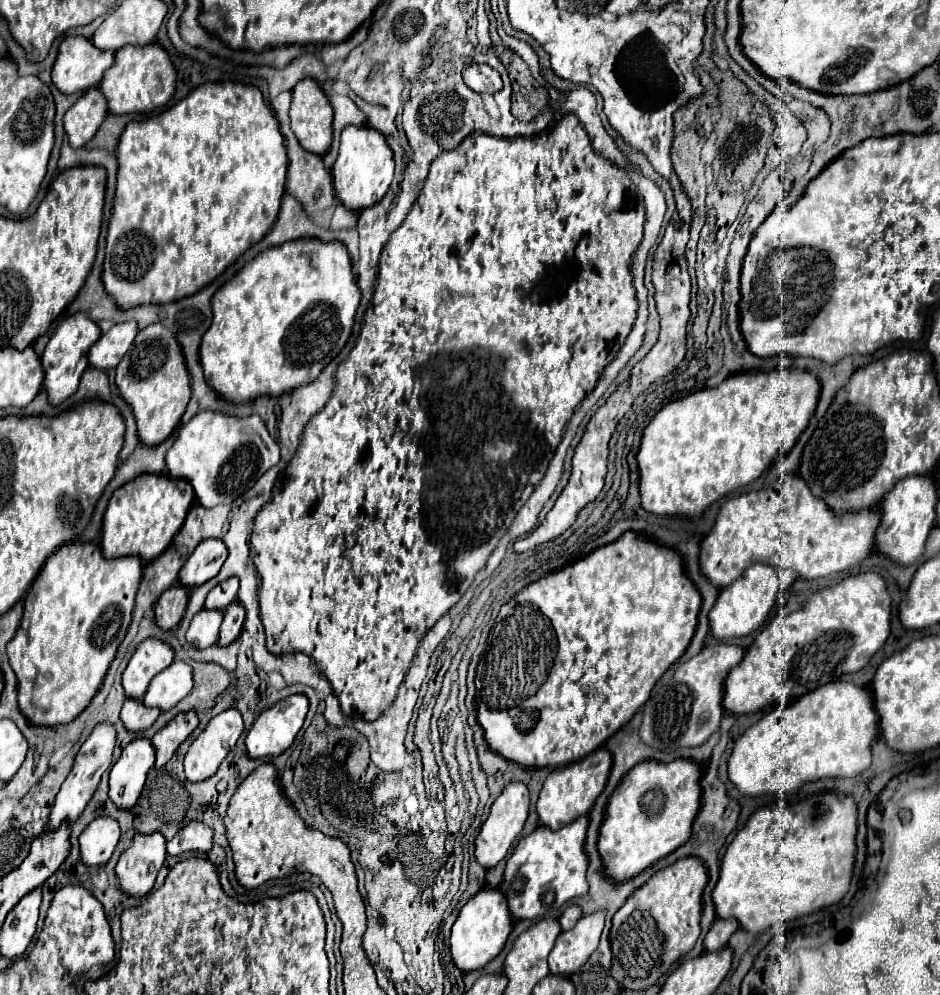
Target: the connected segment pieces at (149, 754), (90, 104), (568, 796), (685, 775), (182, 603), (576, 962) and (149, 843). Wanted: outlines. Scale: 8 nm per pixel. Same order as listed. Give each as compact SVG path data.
M134 739L124 749L110 771L110 799L114 805L130 809L138 801L146 773L156 761L156 749L150 739Z
M96 87L88 89L64 115L64 129L70 139L70 145L84 147L94 137L106 115L106 97L102 97L100 89Z
M600 747L596 749L594 753L590 753L588 757L584 757L582 761L574 763L574 765L568 765L568 767L562 767L562 769L554 769L544 785L542 785L542 791L540 791L540 797L538 797L538 815L540 815L540 821L550 827L550 829L562 829L564 825L576 821L578 817L582 815L588 815L594 801L598 799L598 795L602 793L606 781L608 781L608 775L610 775L610 769L612 769L612 755L608 749Z
M674 759L670 763L642 761L620 781L598 835L598 851L608 877L626 881L688 841L702 799L700 779L700 767L694 761Z
M172 585L170 589L166 589L154 607L158 627L176 629L186 611L186 603L188 603L188 589L184 585Z
M602 911L586 915L570 931L558 935L558 941L548 957L550 973L570 977L588 961L588 957L598 947L604 927L604 915L606 913Z
M162 833L134 835L132 845L120 855L116 863L116 877L120 889L128 895L146 895L166 859L166 839Z

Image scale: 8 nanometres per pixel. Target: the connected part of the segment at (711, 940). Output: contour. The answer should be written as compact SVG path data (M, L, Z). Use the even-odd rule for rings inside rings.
M716 919L704 939L704 947L706 951L716 951L728 945L730 935L738 929L738 921L736 919Z

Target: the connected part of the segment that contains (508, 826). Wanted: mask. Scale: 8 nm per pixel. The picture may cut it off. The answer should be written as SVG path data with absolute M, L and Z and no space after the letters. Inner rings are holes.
M510 783L502 793L500 797L492 803L492 809L490 809L490 815L486 819L486 823L482 825L478 837L476 837L476 859L482 867L486 869L492 869L496 867L510 851L514 839L520 835L526 819L528 819L528 807L530 807L530 793L526 789L524 783Z

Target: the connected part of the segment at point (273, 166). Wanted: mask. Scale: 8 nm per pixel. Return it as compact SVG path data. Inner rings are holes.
M218 81L218 83L204 83L196 87L192 93L188 93L182 101L178 101L174 107L144 119L144 121L130 121L120 135L118 143L118 185L116 185L116 197L114 197L114 209L112 219L108 227L108 239L106 239L106 259L104 259L104 271L102 271L102 283L106 291L116 299L118 307L130 309L144 303L170 303L178 301L182 297L198 293L202 287L206 287L210 281L214 281L228 265L232 265L240 255L244 255L252 245L256 245L274 225L278 217L278 209L282 203L282 195L286 191L286 167L288 167L288 155L284 147L284 137L280 133L278 119L274 117L272 109L264 103L264 97L258 87L244 85L244 83L232 83L232 81Z

